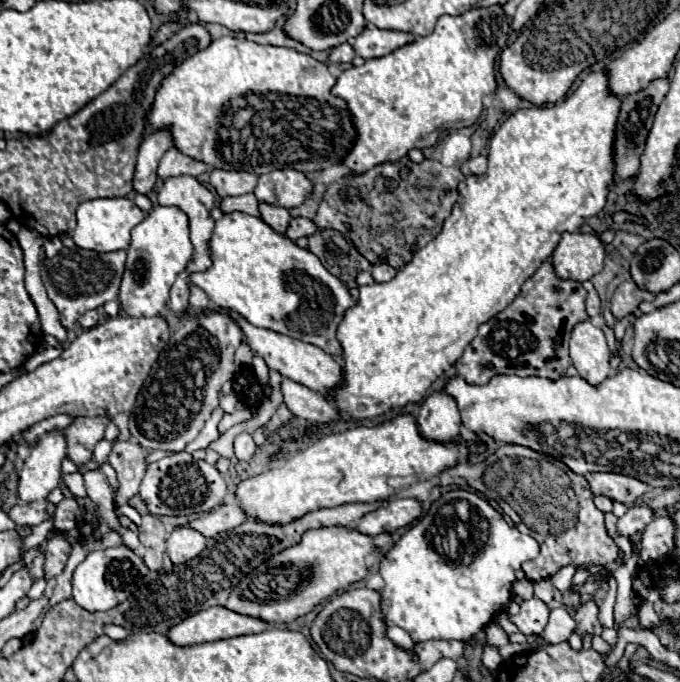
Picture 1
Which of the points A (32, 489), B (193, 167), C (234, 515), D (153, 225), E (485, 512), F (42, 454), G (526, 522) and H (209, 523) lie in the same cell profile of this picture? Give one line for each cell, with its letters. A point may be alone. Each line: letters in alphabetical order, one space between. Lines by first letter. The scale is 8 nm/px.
A F
B
C H
D
E
G

